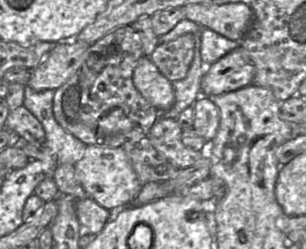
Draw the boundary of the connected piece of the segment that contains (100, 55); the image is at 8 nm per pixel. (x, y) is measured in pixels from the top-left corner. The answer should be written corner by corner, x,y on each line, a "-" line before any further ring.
131,26
114,29
91,45
80,68
55,91
53,113
56,121
86,145
123,147
148,136
160,117
160,111
140,94
133,83
134,69
143,55
140,39

